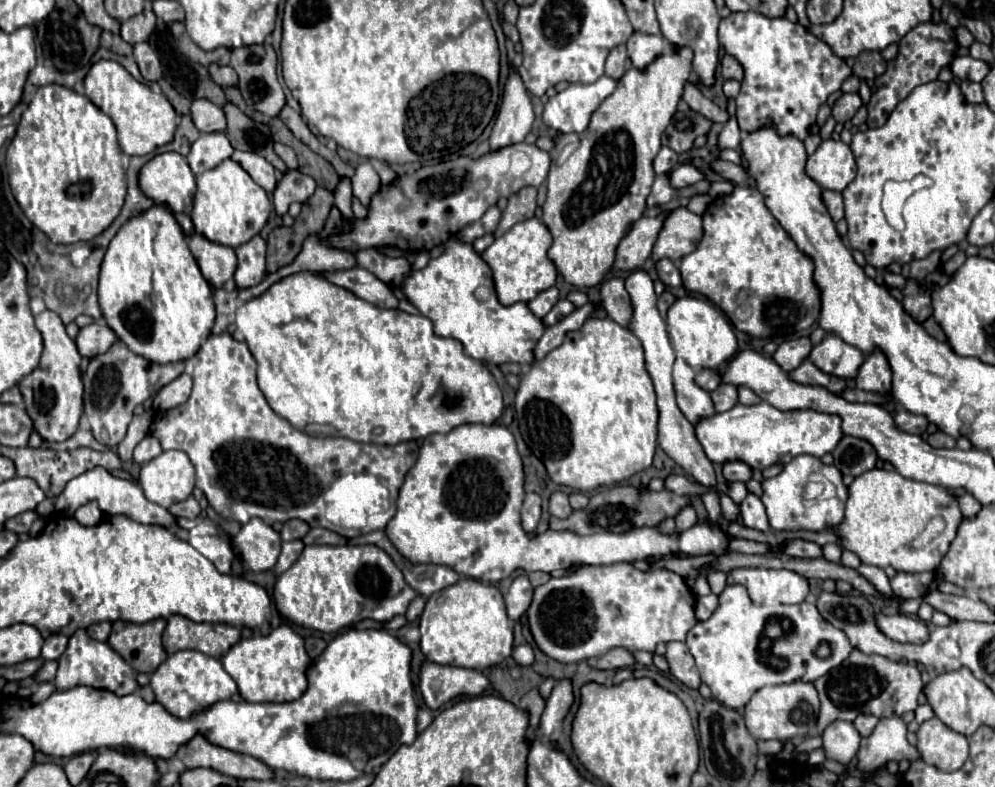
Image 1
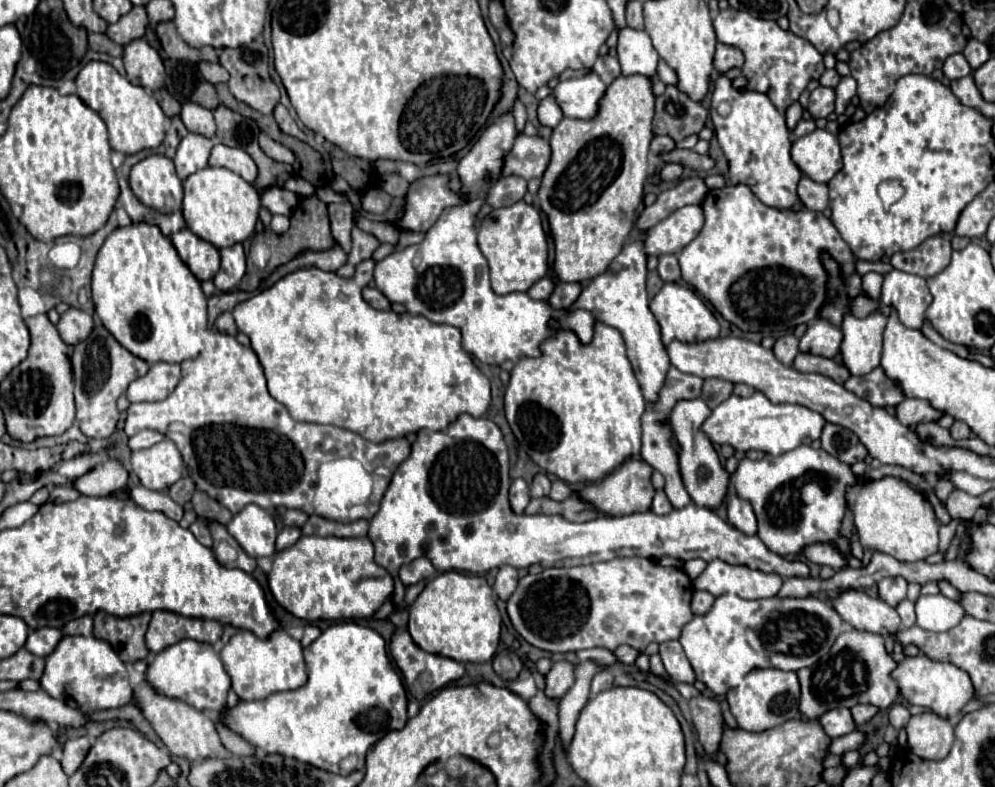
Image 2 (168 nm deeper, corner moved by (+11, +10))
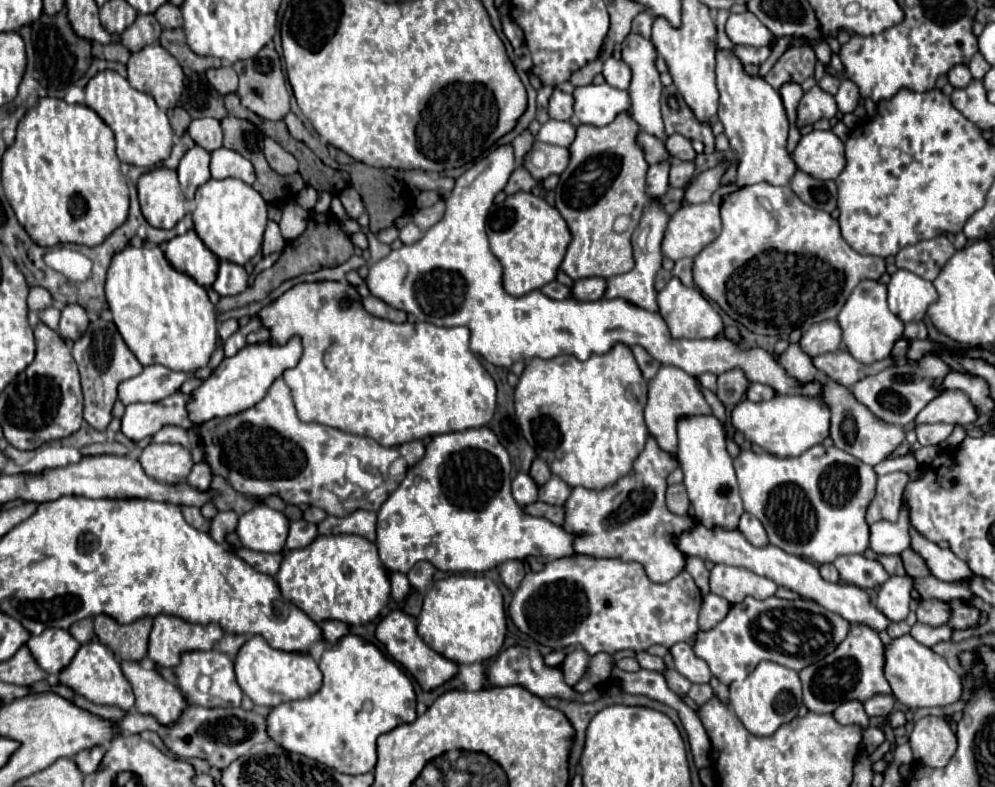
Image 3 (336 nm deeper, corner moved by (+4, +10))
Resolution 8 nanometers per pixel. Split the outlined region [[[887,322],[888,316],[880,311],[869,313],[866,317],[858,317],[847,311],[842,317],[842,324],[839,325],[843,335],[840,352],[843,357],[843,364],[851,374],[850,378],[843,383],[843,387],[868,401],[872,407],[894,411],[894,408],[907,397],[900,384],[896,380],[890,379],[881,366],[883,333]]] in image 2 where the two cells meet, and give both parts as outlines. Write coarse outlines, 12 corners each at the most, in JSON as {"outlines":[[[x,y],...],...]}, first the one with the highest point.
{"outlines":[[[888,316],[842,317],[840,352],[851,376],[881,366]],[[882,366],[843,387],[891,411],[907,399]]]}

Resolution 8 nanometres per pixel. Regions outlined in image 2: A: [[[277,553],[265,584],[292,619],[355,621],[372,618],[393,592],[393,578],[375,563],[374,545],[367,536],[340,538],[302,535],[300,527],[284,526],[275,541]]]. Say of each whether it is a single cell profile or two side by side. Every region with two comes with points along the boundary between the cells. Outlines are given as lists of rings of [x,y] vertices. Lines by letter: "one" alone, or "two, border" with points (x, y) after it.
A: two, border (301, 534), (294, 544), (277, 551)

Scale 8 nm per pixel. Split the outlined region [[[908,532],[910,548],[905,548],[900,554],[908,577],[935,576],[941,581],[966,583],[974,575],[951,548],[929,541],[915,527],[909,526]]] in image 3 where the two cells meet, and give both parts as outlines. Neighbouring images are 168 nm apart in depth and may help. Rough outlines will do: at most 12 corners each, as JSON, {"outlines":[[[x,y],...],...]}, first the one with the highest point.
{"outlines":[[[909,526],[910,548],[941,581],[973,576],[951,548],[929,541]],[[905,548],[900,556],[908,577],[932,576],[925,560]]]}

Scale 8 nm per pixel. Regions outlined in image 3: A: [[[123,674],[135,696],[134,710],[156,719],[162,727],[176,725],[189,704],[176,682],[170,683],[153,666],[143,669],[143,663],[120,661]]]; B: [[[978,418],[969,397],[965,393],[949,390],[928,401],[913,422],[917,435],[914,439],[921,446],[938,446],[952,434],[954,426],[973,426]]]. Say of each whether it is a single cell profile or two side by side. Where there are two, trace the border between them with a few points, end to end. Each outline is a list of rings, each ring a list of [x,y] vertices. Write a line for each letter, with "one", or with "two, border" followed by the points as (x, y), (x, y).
A: one
B: two, border (953, 426), (946, 422), (935, 422), (917, 424), (914, 427)

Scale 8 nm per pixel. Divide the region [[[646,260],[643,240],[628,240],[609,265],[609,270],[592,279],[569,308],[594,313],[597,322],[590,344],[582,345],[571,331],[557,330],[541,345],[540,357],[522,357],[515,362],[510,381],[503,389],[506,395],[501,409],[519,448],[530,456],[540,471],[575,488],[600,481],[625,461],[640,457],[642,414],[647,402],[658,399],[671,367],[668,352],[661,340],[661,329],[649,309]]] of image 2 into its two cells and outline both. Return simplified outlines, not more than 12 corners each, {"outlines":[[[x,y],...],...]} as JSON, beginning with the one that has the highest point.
{"outlines":[[[628,240],[569,310],[620,331],[644,400],[671,363],[649,309],[643,240]],[[600,320],[522,357],[505,419],[554,479],[640,457],[646,410],[626,344]]]}

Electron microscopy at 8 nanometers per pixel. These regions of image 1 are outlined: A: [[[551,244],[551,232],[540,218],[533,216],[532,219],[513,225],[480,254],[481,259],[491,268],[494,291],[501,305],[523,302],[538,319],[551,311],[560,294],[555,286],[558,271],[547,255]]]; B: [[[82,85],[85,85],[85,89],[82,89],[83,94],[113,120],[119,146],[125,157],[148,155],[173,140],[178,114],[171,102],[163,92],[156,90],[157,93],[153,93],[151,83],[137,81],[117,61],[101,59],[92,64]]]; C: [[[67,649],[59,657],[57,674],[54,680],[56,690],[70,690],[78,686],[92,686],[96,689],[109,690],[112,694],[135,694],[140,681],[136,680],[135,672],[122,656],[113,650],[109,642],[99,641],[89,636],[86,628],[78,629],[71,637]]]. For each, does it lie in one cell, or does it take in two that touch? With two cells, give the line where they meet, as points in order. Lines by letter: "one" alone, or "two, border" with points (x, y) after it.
A: two, border (554, 286), (541, 290), (526, 303)
B: one
C: one

